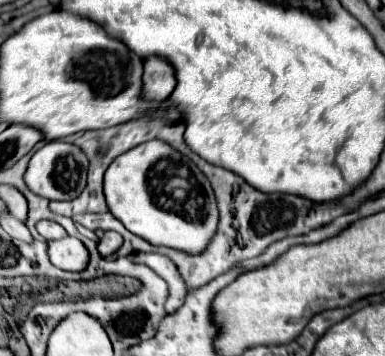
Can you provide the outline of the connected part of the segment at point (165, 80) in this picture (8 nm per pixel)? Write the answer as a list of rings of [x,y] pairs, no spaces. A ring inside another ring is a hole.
[[[157,55],[147,57],[143,83],[145,83],[143,85],[143,97],[145,99],[155,99],[155,101],[167,99],[177,85],[175,69],[163,57],[157,57]]]

